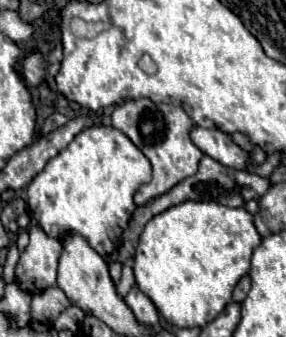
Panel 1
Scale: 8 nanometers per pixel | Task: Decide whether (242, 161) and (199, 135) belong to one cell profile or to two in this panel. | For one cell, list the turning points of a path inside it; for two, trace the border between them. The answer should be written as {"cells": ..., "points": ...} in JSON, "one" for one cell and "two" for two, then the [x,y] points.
{"cells":"one","points":[[220,147],[218,135],[210,133]]}

